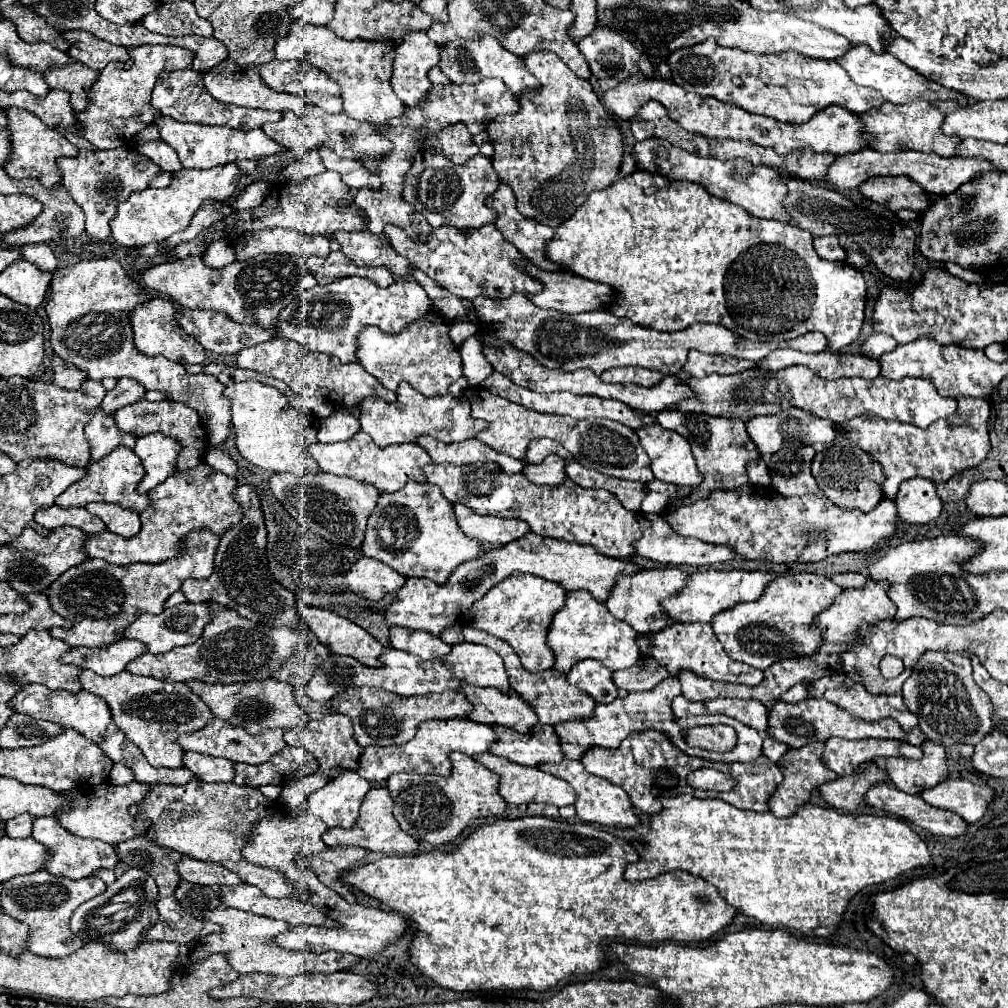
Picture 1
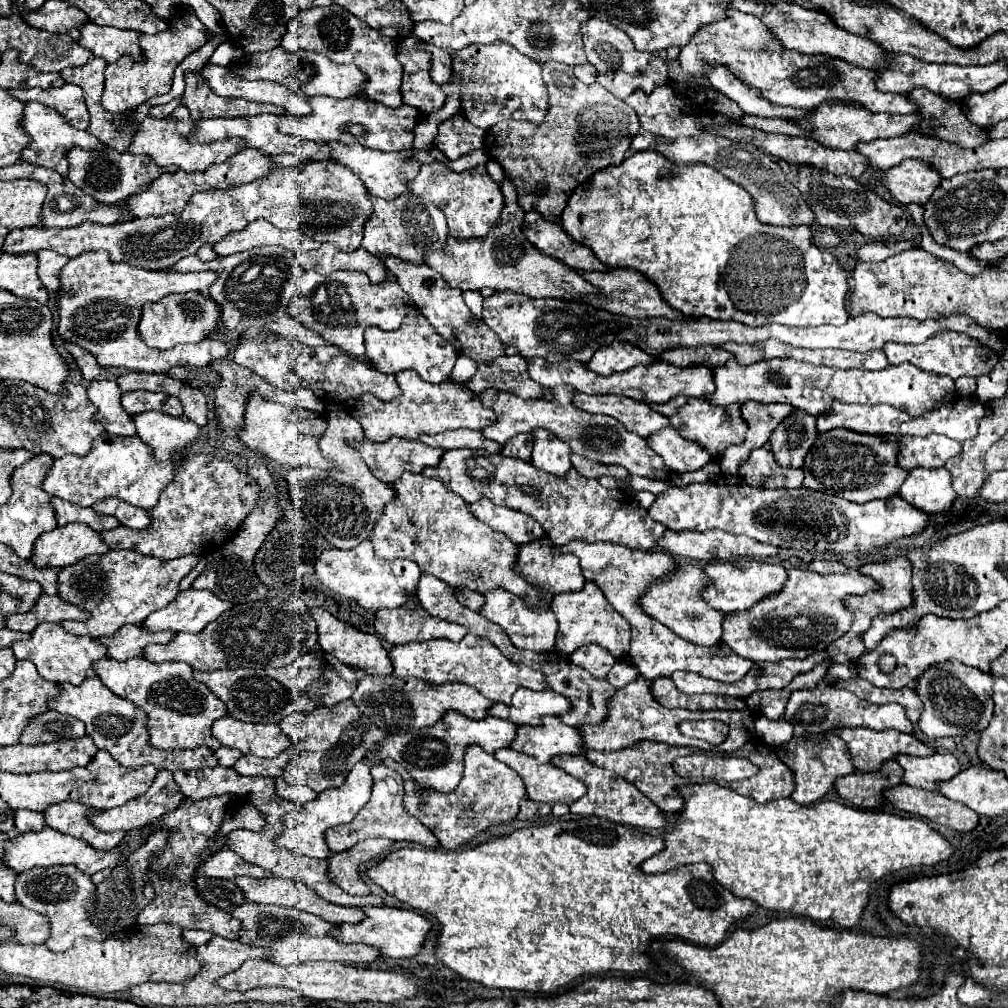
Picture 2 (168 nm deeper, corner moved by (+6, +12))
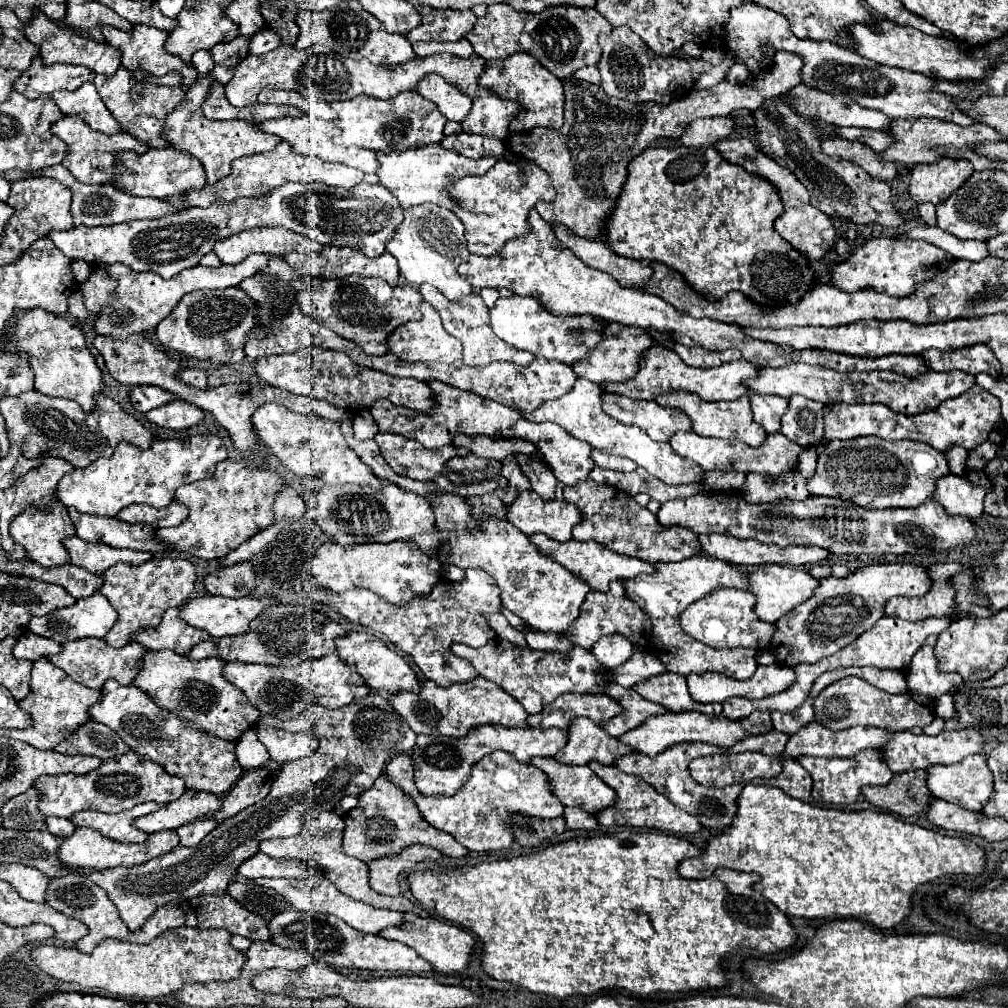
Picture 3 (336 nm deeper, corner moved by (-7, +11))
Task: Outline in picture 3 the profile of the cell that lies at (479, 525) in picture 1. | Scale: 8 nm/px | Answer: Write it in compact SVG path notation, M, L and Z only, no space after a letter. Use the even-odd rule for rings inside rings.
M533 490L521 492L509 506L509 522L527 536L543 532L553 540L571 540L571 530L581 522L581 510L571 502L543 502Z

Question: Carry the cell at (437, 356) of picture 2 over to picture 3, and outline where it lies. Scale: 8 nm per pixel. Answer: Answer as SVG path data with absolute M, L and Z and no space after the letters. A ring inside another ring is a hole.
M421 302L419 306L421 310L421 320L417 322L405 322L399 328L395 328L389 338L389 352L393 352L399 360L407 360L407 362L445 362L445 364L453 364L453 366L463 366L463 348L461 342L457 338L453 338L441 324L439 312L429 304L429 302Z

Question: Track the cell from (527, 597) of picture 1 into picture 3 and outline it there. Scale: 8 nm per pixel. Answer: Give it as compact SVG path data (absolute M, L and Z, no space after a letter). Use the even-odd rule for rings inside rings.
M541 532L533 534L531 536L531 542L539 548L539 552L543 554L551 554L553 560L557 560L559 564L563 564L565 568L569 568L573 574L581 576L587 584L591 584L593 590L599 590L599 592L607 592L609 588L609 582L613 580L631 580L631 578L637 578L639 574L653 574L655 572L655 566L641 560L641 558L635 558L635 556L627 556L627 554L617 554L609 548L605 548L603 544L597 544L593 540L589 542L577 542L577 540L569 540L565 544L549 538L549 536L543 536Z

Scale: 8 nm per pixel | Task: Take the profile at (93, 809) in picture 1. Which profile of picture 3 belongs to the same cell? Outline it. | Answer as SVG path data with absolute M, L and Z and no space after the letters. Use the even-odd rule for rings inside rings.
M187 790L185 796L181 796L181 800L175 800L167 808L153 812L149 816L141 816L135 824L147 834L161 832L161 830L175 830L183 824L199 820L207 814L213 814L219 808L221 808L221 800L217 796L207 792Z

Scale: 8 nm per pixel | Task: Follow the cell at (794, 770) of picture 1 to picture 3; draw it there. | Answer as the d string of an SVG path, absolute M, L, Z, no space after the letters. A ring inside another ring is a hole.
M865 750L853 758L815 758L815 756L799 756L797 762L811 774L813 778L813 800L819 804L833 806L851 806L857 802L863 786L883 786L889 784L893 772L885 766L881 752Z

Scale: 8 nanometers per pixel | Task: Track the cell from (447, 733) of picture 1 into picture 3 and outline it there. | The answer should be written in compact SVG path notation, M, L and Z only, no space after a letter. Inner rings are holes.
M481 726L469 732L465 740L449 740L445 736L417 736L417 744L413 748L415 758L415 784L417 788L427 796L439 796L439 794L453 794L457 788L469 778L471 768L487 754L495 750L503 750L513 754L523 764L529 764L531 758L543 756L553 758L569 740L567 730L543 730L543 728L493 728L493 726Z

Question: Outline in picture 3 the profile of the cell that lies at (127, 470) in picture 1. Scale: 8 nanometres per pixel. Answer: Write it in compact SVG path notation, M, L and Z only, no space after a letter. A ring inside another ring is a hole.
M189 436L189 440L155 440L149 450L141 450L133 444L119 444L111 458L99 458L89 468L63 476L57 486L57 498L67 508L77 508L85 514L117 516L131 504L149 504L153 508L165 508L173 502L175 490L183 484L191 484L201 478L209 478L215 466L227 458L227 450L219 436Z

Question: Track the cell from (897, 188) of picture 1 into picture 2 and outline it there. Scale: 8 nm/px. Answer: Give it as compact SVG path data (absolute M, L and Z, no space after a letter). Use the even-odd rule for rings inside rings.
M914 159L890 167L882 175L882 185L902 205L908 203L926 205L936 187L940 185L940 181L942 181L940 175L936 175L932 167L926 167L926 163Z

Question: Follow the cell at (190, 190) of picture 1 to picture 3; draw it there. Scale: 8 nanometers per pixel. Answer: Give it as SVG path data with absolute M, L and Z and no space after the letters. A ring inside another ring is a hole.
M279 142L277 148L269 150L269 152L261 152L261 154L251 154L251 156L243 156L237 158L233 162L233 170L227 178L219 180L213 186L205 186L197 192L187 192L185 194L185 206L211 206L215 200L225 200L231 202L235 198L243 198L243 196L267 196L273 188L285 184L285 182L321 182L309 183L313 184L317 190L325 190L329 194L335 194L337 198L341 196L342 189L328 186L343 186L343 188L355 188L359 182L363 182L363 172L357 172L355 168L343 166L343 164L333 164L333 162L325 162L319 160L315 156L301 156L295 154L291 150L289 142Z

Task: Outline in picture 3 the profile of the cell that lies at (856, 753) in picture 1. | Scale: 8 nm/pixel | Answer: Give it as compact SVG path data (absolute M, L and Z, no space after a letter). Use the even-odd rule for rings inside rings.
M961 728L961 730L943 730L939 736L927 736L927 734L915 736L911 732L895 732L893 744L889 744L889 748L883 748L881 752L891 772L901 774L907 770L927 770L935 764L957 764L965 756L981 754L981 750L983 750L983 736L973 728Z

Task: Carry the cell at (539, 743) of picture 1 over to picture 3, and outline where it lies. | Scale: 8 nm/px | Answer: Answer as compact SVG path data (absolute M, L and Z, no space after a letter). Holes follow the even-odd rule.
M577 720L569 728L569 744L555 756L563 764L589 764L591 760L611 766L619 756L633 754L635 750L629 744L623 744L619 738L609 736L593 720Z

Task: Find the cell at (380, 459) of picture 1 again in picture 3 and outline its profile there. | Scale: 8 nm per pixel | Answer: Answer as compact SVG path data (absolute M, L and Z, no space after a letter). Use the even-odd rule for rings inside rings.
M377 434L375 440L395 474L409 476L413 480L433 480L449 458L461 454L457 446L429 450L417 440L409 440L397 434Z

